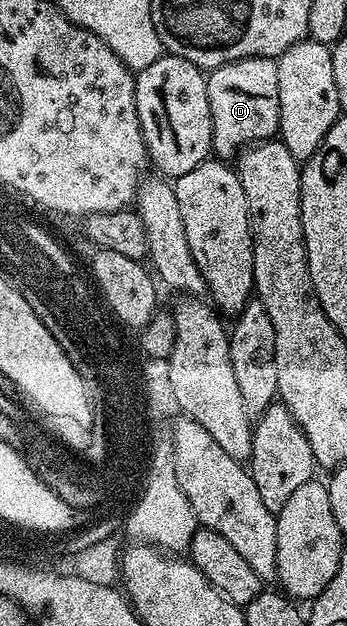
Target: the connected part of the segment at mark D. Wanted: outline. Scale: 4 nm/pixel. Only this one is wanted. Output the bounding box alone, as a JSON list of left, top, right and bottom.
[207,58,280,159]

